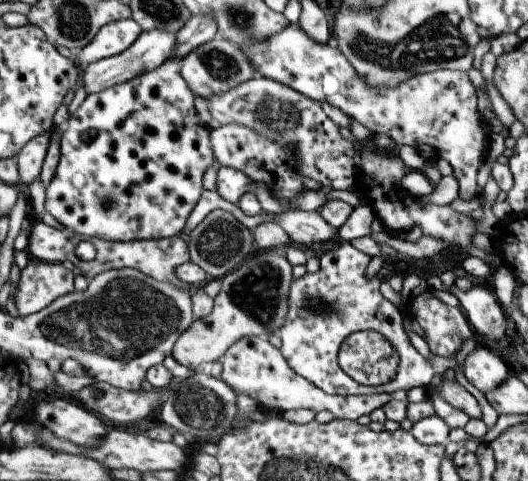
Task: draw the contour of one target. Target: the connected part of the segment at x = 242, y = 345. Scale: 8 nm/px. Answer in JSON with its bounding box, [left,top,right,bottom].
[219,337,390,421]

